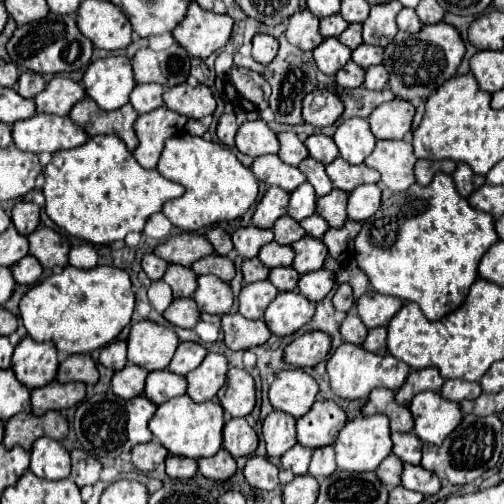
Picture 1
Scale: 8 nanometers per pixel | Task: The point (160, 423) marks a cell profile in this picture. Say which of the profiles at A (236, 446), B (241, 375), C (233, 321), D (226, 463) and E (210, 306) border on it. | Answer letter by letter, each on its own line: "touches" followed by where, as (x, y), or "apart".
A: touches (222, 431)
B: touches (222, 407)
C: apart
D: touches (210, 455)
E: apart

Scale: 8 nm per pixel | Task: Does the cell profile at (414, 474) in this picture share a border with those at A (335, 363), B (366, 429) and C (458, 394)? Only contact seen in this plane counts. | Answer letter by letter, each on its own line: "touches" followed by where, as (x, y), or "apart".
A: apart
B: apart
C: apart

